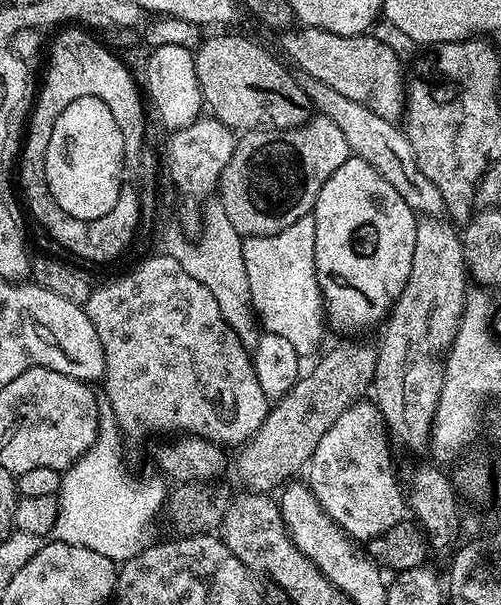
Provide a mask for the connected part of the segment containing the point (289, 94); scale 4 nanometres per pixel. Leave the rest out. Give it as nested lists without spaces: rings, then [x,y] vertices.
[[[215,32],[212,38],[204,37],[193,51],[197,84],[201,84],[206,109],[215,119],[236,132],[263,127],[288,130],[308,121],[309,101],[292,71],[245,35],[227,33],[231,32]]]

